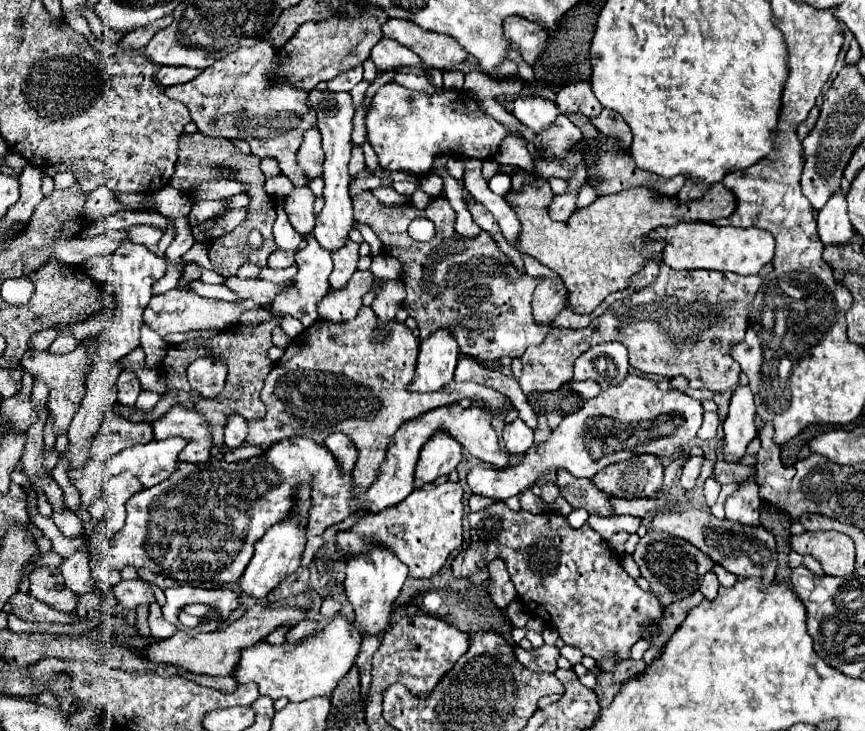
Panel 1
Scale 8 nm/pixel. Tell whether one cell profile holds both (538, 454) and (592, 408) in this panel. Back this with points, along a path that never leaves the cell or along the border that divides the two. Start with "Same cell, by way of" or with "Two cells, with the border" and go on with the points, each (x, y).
Same cell, by way of (579, 421)

